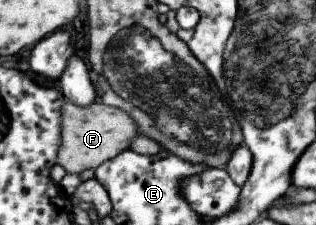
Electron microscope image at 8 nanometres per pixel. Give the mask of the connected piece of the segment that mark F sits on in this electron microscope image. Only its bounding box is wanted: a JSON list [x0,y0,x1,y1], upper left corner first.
[56,99,138,174]

